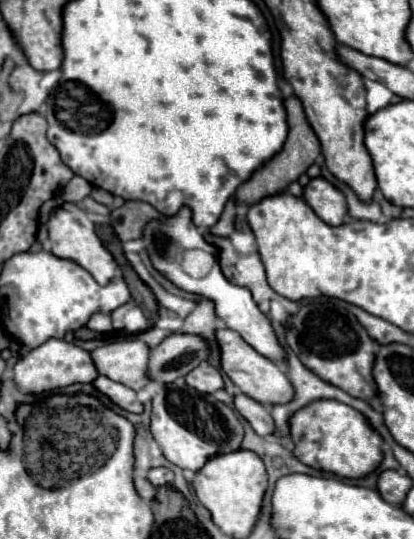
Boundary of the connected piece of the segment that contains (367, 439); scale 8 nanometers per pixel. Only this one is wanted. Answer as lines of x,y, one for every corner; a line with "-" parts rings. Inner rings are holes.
317,400
291,416
291,436
295,442
295,456
315,468
339,478
365,478
375,472
383,460
381,436
375,434
367,418
337,400

